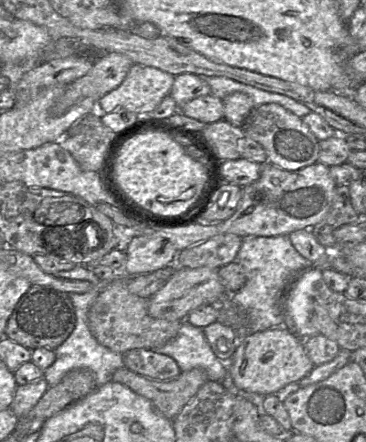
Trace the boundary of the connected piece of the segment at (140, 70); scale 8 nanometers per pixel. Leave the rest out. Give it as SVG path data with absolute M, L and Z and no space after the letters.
M133 64L123 82L104 95L97 105L107 114L125 109L151 113L170 94L175 76L160 69Z

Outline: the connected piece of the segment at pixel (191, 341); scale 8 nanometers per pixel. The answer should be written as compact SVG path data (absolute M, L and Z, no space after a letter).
M186 321L175 338L157 349L148 349L174 359L181 371L202 369L208 380L223 381L228 376L228 365L213 353L202 328Z

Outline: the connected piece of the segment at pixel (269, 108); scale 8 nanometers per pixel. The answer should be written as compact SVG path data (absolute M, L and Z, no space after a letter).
M276 103L254 107L241 126L244 136L260 143L269 163L288 171L299 170L318 162L319 140L301 117Z

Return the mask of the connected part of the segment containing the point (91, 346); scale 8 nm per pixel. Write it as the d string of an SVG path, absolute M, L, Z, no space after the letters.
M92 289L87 293L68 293L75 309L76 325L70 336L54 350L55 362L43 372L43 379L49 386L58 384L72 370L86 369L92 373L97 388L112 381L114 372L124 367L122 354L99 344L88 327L88 311L101 291Z

